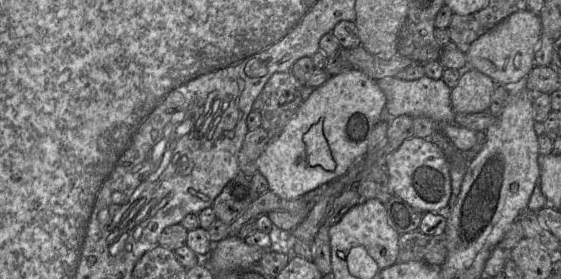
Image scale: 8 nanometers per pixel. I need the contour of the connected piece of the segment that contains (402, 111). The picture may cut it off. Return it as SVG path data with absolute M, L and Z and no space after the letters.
M423 76L417 80L406 81L398 77L385 77L377 80L378 86L386 96L384 121L401 115L427 117L437 124L454 123L455 112L451 104L451 89L440 79Z

